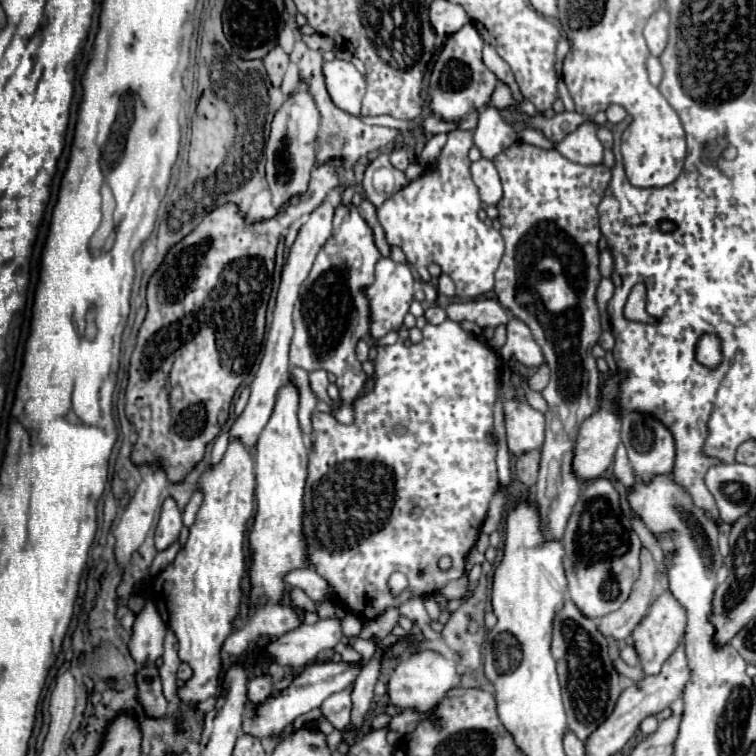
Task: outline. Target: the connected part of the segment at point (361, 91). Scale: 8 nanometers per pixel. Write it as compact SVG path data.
M341 59L327 61L323 63L323 77L333 105L345 113L359 115L361 99L365 95L365 79L353 63Z

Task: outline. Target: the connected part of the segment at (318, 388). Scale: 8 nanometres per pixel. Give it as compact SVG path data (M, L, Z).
M323 369L311 371L311 373L309 373L309 383L311 383L313 393L315 393L319 399L329 399L329 395L327 395L327 387L329 387L327 371L323 371Z

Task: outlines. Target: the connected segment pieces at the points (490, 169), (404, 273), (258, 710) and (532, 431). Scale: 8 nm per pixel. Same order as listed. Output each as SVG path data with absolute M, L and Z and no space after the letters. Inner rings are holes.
M479 159L477 163L471 163L471 175L473 175L473 183L479 189L481 201L487 205L497 205L503 197L503 187L493 161Z
M381 257L375 265L375 281L365 289L365 295L369 299L369 335L371 337L383 337L391 329L399 329L403 325L403 317L409 311L409 305L413 301L413 285L415 279L411 275L411 269L407 263L395 263L389 257Z
M325 661L325 663L309 663L301 669L301 673L297 673L297 677L291 681L289 687L271 693L263 703L255 705L255 715L253 717L245 717L243 719L243 731L263 739L263 737L275 737L281 735L285 731L285 727L293 725L293 721L301 715L307 715L311 709L321 707L321 703L333 695L339 693L343 689L347 689L353 679L359 675L361 671L361 663L345 663L345 661Z
M505 401L507 447L515 457L539 449L545 439L545 415L525 401Z

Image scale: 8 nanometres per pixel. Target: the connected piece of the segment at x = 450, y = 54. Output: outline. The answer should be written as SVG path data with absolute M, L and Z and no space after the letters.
M467 23L457 33L453 33L441 49L429 77L429 107L443 121L459 121L471 109L481 109L491 101L491 95L497 87L497 77L483 65L481 49L483 39L473 27L473 23Z

